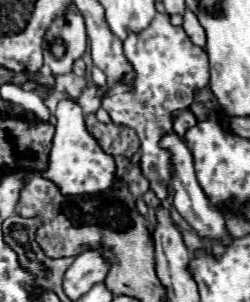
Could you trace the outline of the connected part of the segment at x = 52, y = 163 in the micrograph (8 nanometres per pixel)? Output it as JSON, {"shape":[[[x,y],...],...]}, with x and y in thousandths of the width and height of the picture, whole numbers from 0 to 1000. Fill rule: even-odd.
{"shape":[[[248,331],[224,358],[224,444],[208,464],[208,497],[192,510],[192,556],[160,570],[184,596],[208,596],[256,636],[256,649],[320,642],[336,656],[376,656],[464,616],[464,543],[440,510],[424,510],[376,450],[352,437],[328,358],[288,331]]]}

